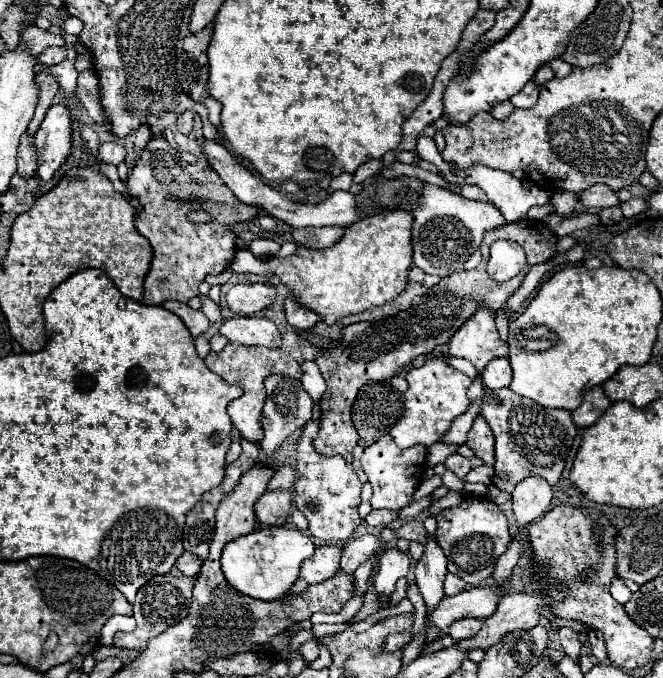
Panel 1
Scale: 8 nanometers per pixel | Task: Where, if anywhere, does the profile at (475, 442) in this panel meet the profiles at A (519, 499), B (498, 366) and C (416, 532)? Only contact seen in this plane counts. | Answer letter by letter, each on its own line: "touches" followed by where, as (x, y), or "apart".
A: apart
B: apart
C: apart

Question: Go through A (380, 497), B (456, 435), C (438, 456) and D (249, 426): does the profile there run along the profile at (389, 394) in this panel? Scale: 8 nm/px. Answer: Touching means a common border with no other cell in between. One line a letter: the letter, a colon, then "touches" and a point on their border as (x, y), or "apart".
A: touches (376, 439)
B: apart
C: apart
D: apart

